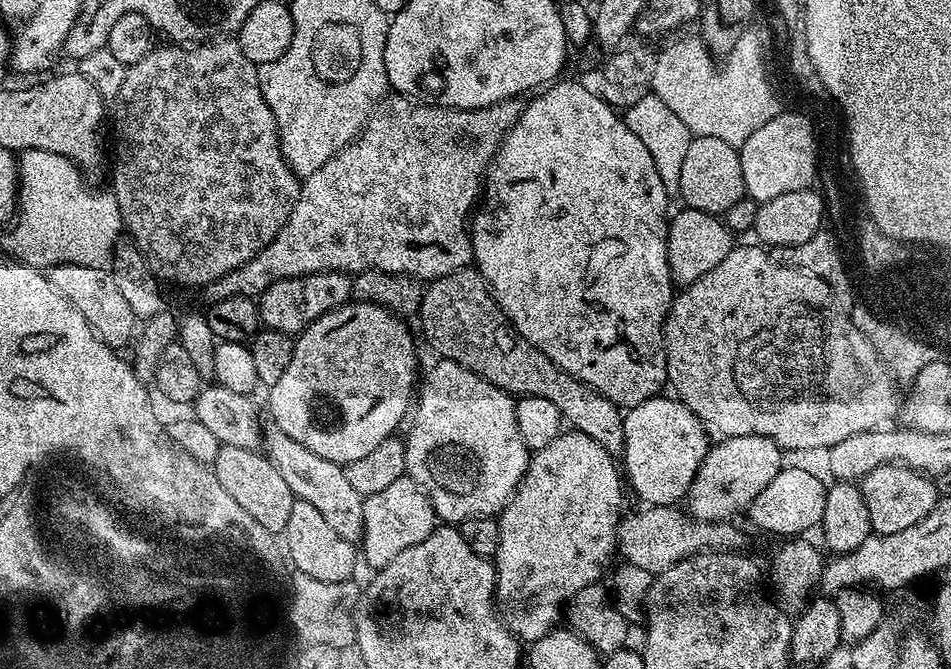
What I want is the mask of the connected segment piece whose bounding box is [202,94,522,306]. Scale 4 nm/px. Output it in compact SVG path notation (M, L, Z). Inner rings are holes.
M399 94L385 95L364 128L326 166L303 177L294 210L278 234L250 262L204 285L205 305L226 298L260 297L274 282L323 272L355 274L373 268L390 274L431 282L454 270L469 267L472 259L470 217L482 195L484 173L496 157L504 135L520 120L519 99L503 100L485 108L442 108Z

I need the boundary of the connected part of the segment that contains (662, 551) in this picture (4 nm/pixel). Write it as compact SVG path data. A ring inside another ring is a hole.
M654 504L641 507L641 512L621 515L616 530L616 547L623 563L639 566L659 574L674 566L687 556L697 556L700 552L730 552L743 549L744 536L735 528L735 523L727 520L693 520L679 507Z

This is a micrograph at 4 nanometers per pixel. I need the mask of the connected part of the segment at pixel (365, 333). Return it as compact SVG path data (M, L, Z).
M364 300L349 302L322 314L322 318L318 318L310 326L306 326L303 332L295 337L294 358L290 358L290 366L286 366L282 378L278 378L278 382L274 382L270 386L269 392L272 393L268 396L268 408L272 411L271 423L279 426L282 434L290 434L290 438L294 438L294 442L302 442L302 446L306 446L306 450L314 450L314 454L341 466L350 462L358 462L358 458L370 454L370 450L375 450L379 443L384 442L388 436L397 431L396 427L400 423L402 423L401 425L405 423L410 412L410 405L414 400L414 393L418 388L416 344L412 341L412 336L404 324L407 323L395 312L389 312L388 309L377 304L367 304Z

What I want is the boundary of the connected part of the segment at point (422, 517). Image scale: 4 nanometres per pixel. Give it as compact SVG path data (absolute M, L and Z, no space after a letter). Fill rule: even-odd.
M407 474L398 478L398 482L385 486L379 494L364 497L362 522L362 560L372 570L386 567L390 561L398 558L398 554L402 554L402 550L406 550L406 546L418 546L422 538L429 536L438 527L438 517L430 498Z

